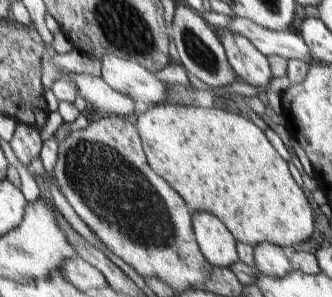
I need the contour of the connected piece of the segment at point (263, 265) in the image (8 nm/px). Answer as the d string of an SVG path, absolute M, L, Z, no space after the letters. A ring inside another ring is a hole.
M261 242L252 248L255 270L269 277L283 277L291 271L287 250L279 246Z

